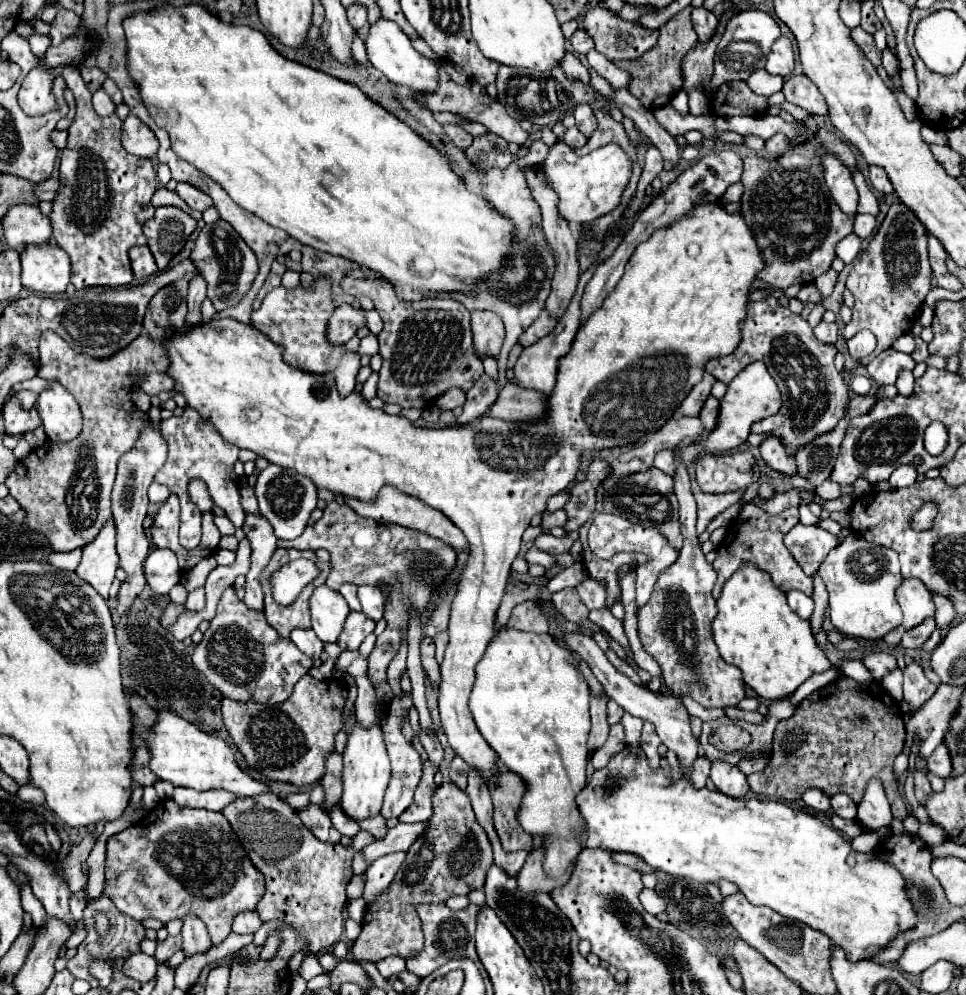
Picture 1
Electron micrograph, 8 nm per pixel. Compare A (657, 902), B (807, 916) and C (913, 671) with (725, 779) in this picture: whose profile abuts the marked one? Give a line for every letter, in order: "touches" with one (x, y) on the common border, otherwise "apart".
A: apart
B: touches (729, 794)
C: apart

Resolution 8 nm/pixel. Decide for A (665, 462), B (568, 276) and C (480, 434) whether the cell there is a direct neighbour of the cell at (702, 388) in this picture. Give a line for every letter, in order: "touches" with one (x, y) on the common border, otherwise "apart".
A: apart
B: apart
C: touches (689, 391)

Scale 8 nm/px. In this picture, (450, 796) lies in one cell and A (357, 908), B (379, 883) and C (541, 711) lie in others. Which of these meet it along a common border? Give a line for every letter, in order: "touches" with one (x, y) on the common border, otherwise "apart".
A: touches (365, 914)
B: touches (391, 882)
C: apart

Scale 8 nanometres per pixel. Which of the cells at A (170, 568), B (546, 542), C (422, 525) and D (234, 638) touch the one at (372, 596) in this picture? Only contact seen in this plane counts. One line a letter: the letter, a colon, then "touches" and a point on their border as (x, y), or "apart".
A: apart
B: apart
C: apart
D: apart

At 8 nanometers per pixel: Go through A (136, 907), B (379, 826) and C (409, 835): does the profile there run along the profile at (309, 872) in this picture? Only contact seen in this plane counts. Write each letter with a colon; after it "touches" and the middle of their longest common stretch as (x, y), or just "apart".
A: touches (247, 855)
B: touches (369, 832)
C: touches (367, 845)

